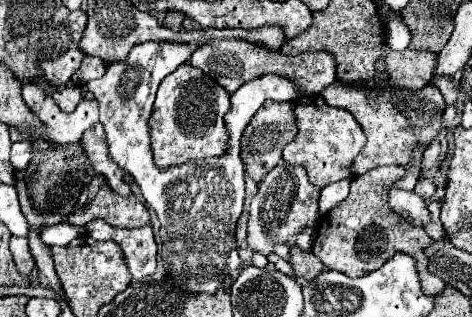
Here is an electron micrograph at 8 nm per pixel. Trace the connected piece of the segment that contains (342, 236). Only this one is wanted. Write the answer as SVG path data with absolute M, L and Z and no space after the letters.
M379 166L367 174L355 176L351 182L349 196L337 204L329 214L321 216L317 238L313 242L313 254L331 270L343 272L347 276L365 276L381 268L393 254L403 252L413 256L417 262L417 272L421 278L421 290L427 296L437 296L445 288L445 282L427 270L427 256L423 252L429 246L429 236L423 228L411 226L401 214L395 214L387 202L387 194L395 180L405 174L405 166Z

